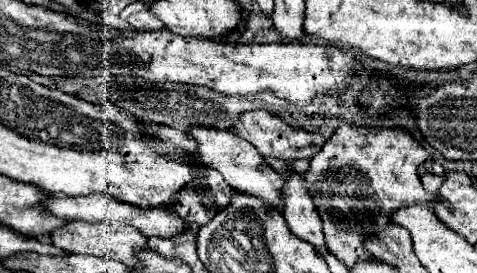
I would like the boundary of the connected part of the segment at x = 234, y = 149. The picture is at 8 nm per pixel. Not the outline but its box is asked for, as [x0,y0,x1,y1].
[186,128,284,208]

